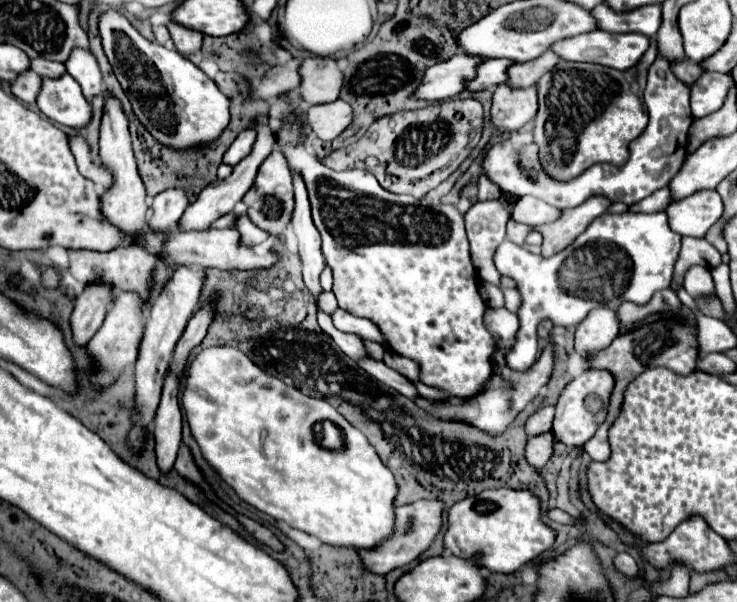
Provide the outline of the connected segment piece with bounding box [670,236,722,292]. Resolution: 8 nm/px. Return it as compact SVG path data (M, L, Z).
M684 236L682 238L682 250L678 256L678 262L674 266L674 274L672 274L672 290L678 292L684 284L684 274L688 272L688 268L702 264L708 268L716 268L720 264L720 252L708 244L704 238L690 238Z

